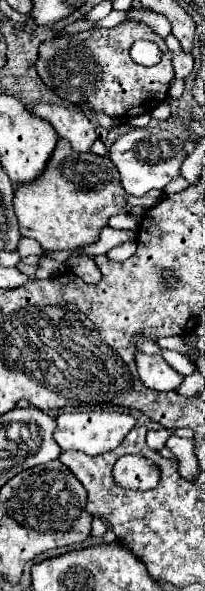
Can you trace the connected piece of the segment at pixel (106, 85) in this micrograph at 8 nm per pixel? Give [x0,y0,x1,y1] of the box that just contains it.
[36,22,174,118]

